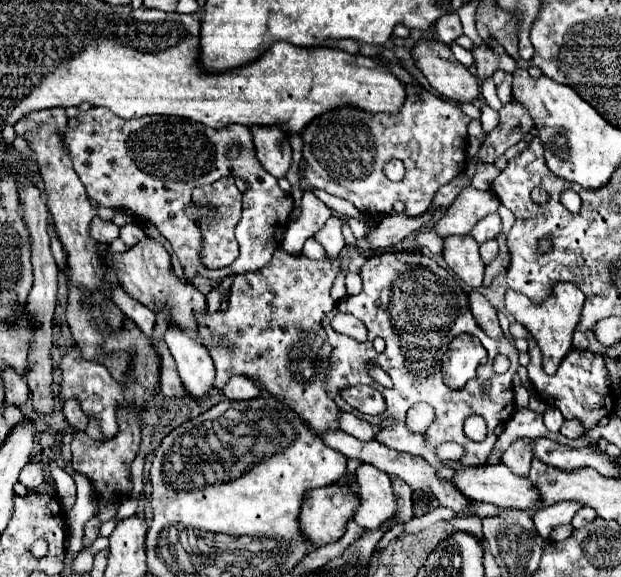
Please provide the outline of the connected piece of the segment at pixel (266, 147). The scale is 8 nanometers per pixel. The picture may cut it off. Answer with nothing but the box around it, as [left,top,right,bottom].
[250,126,292,178]

